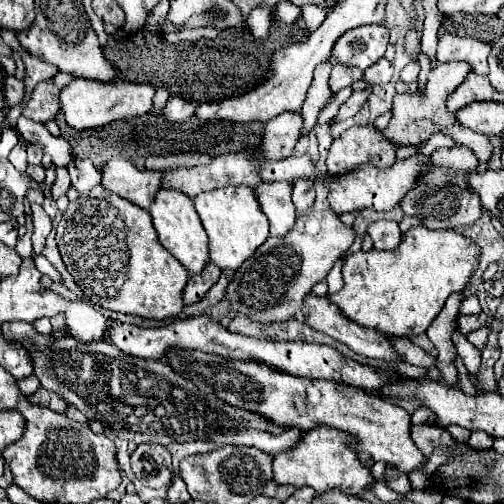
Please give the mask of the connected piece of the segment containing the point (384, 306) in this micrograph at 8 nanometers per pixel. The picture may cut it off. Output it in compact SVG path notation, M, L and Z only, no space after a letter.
M425 226L411 228L399 248L383 252L383 250L369 250L369 252L355 252L343 258L343 278L345 286L331 294L329 300L341 308L341 312L361 326L381 328L381 332L391 336L417 336L423 334L435 316L441 312L445 300L455 294L463 292L479 266L481 248L459 230L429 230Z

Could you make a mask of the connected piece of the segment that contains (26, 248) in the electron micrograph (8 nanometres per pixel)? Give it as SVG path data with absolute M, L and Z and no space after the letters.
M27 216L27 232L25 232L25 236L17 242L17 246L15 246L15 250L17 250L17 254L21 256L21 258L27 258L27 256L31 256L33 254L33 246L31 246L31 234L33 234L33 222L31 222L31 216Z

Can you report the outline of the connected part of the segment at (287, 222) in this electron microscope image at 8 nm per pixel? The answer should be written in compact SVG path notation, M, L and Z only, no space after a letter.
M263 182L255 188L261 210L271 224L271 236L285 236L297 220L291 202L291 186L285 182Z

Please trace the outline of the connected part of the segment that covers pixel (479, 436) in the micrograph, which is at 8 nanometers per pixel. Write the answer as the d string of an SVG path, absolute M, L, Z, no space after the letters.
M471 432L471 438L467 444L475 450L489 450L493 446L493 438L485 432Z

